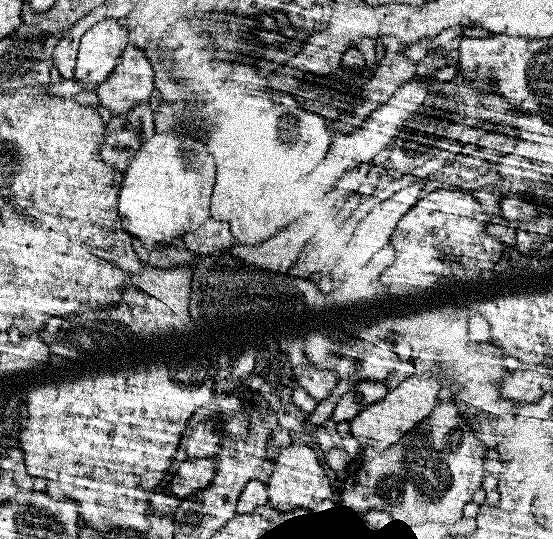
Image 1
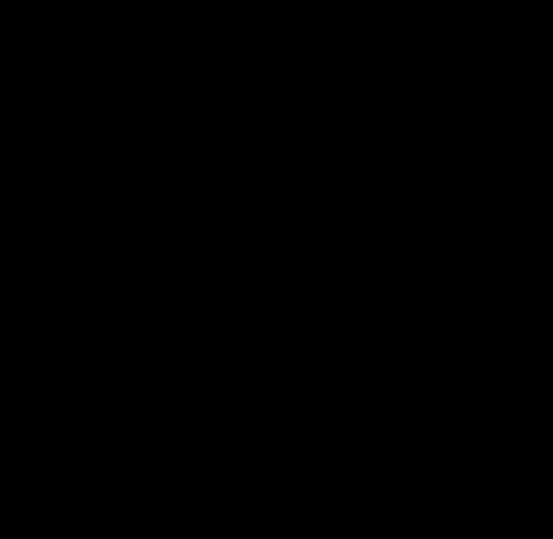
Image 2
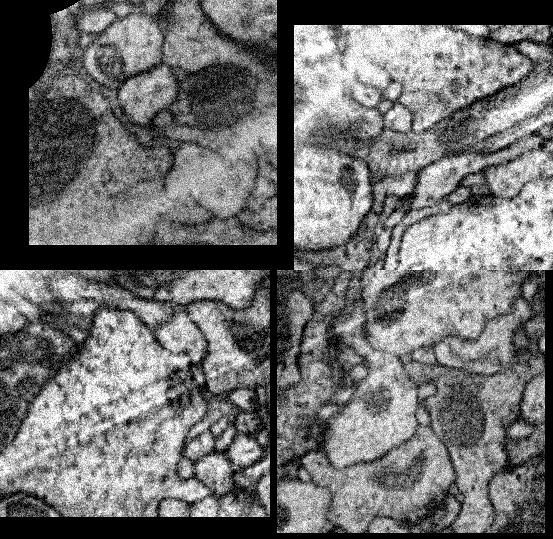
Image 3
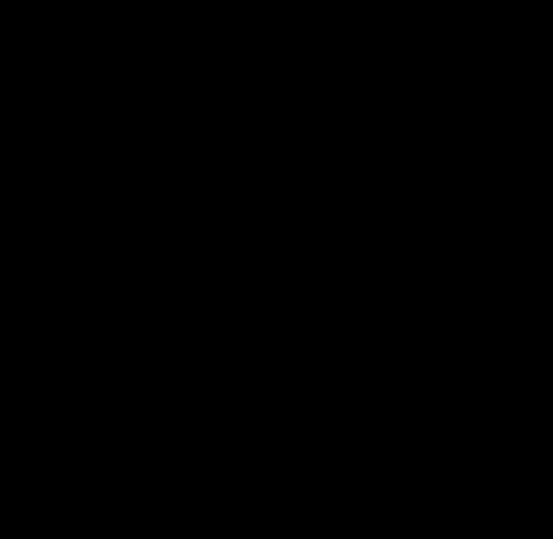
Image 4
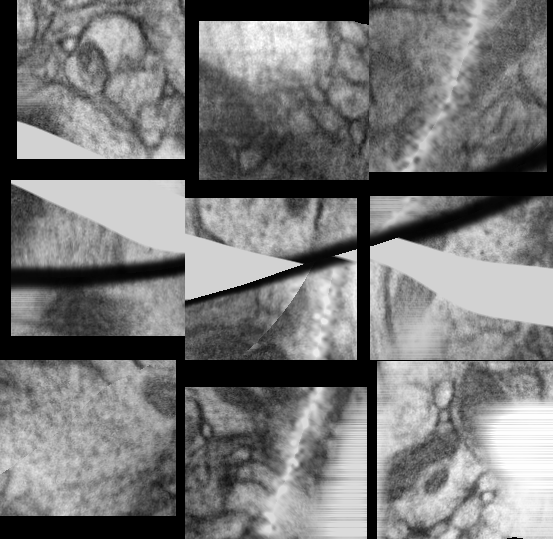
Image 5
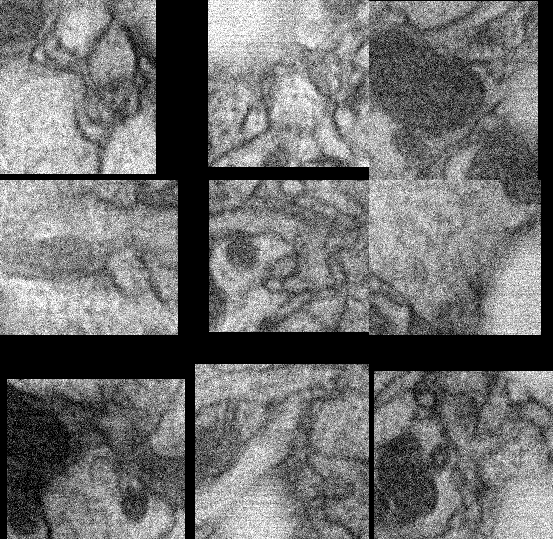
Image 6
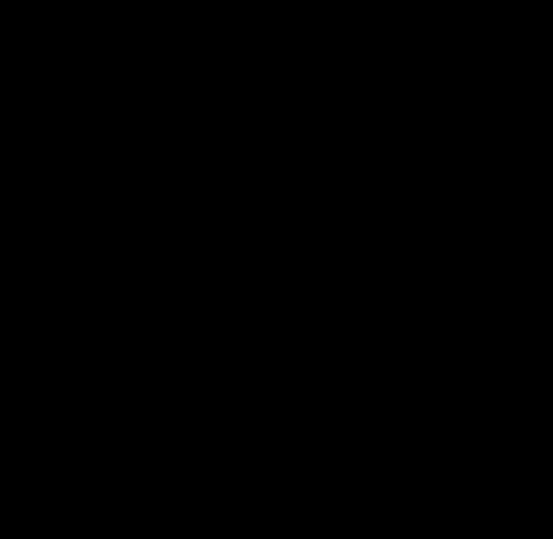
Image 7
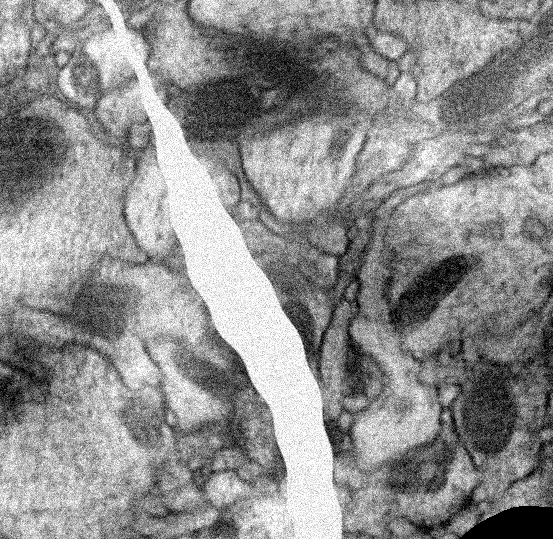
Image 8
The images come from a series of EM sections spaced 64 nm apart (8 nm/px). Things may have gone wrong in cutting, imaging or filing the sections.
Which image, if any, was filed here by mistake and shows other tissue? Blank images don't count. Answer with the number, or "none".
none

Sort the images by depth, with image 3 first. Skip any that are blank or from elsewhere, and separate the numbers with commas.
3, 8, 5, 1, 6

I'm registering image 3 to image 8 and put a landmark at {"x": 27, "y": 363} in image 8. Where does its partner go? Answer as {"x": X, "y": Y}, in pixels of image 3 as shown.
{"x": 59, "y": 322}

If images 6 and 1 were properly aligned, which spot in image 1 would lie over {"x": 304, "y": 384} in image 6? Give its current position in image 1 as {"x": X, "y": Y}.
{"x": 454, "y": 21}

